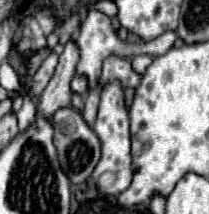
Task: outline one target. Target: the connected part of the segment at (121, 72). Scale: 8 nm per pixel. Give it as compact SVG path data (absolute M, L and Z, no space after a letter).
M110 55L102 65L102 73L98 77L98 89L102 89L106 83L112 83L112 81L118 81L122 89L138 87L140 79L142 75L132 69L132 61L128 57Z

